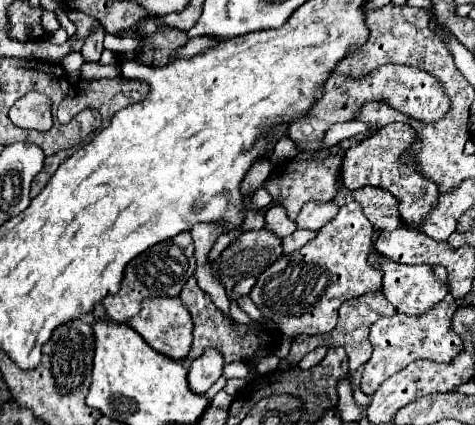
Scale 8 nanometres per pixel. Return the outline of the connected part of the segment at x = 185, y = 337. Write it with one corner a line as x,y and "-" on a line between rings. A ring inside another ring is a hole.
144,298
142,308
136,316
130,318
128,326
136,330
148,346
158,350
160,354
170,356
172,360
184,360
192,346
192,318
188,308
180,298

